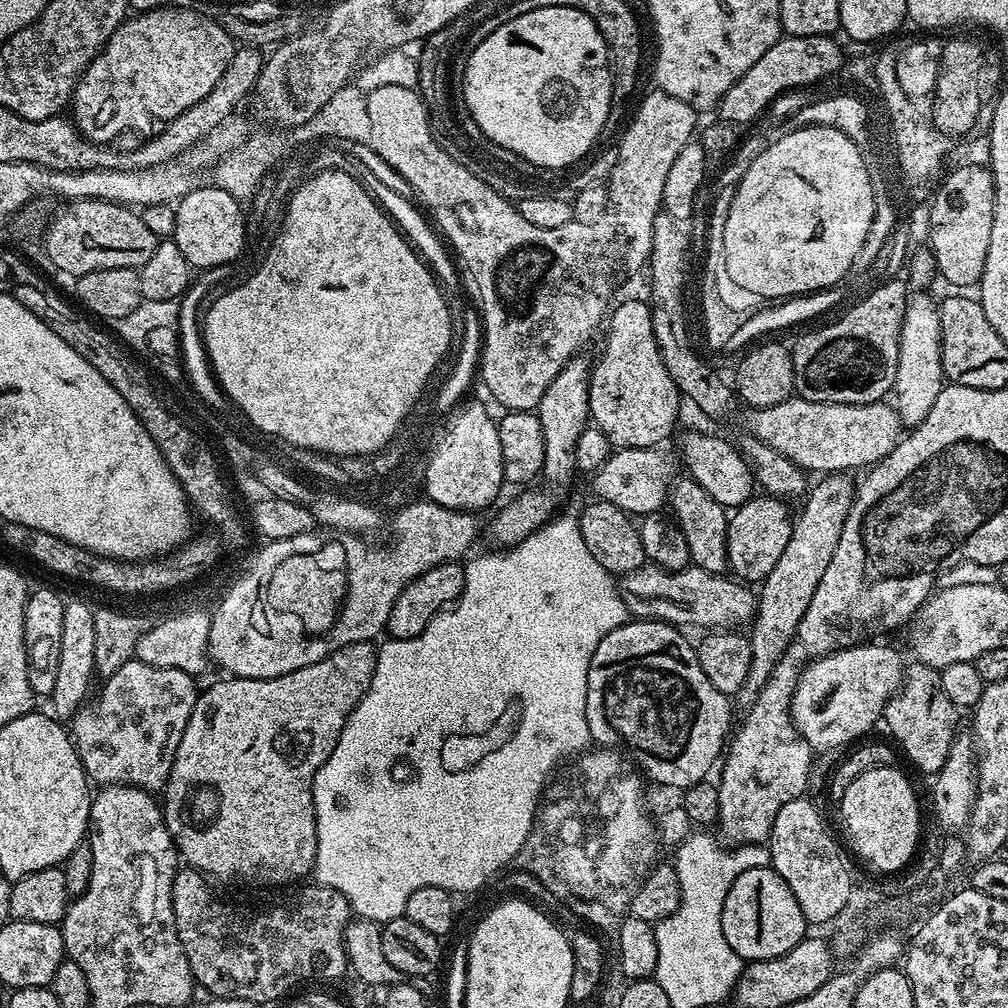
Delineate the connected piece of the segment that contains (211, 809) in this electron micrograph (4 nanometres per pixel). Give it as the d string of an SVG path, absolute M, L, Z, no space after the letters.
M363 640L357 644L342 646L334 654L314 662L310 666L302 666L290 674L282 674L274 678L242 678L233 676L223 678L217 684L201 691L194 702L194 710L190 714L190 722L186 722L186 730L182 734L182 742L176 751L174 766L170 770L168 784L162 790L162 811L166 826L171 828L176 846L183 863L187 867L195 868L197 872L216 880L229 880L232 884L253 884L256 888L280 888L283 884L292 884L303 876L311 877L316 867L318 854L318 830L316 829L316 807L312 797L312 780L326 758L334 750L350 714L362 702L366 690L370 690L370 682L374 678L376 669L375 643Z

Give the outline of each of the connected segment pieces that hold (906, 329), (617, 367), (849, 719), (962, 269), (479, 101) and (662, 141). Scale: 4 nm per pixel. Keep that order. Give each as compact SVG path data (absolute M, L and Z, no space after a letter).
M920 292L911 299L910 307L914 309L916 316L904 318L900 335L898 374L893 384L893 391L894 396L898 398L896 409L900 421L908 428L920 426L946 383L942 362L939 307L928 294Z
M624 300L618 304L606 320L608 337L604 340L604 349L590 368L590 420L606 434L613 449L656 448L676 428L682 395L663 365L651 324L651 307L640 300Z
M860 644L857 648L845 646L835 652L829 652L826 656L818 656L811 661L801 671L800 681L796 684L796 693L792 696L792 721L796 724L796 729L802 733L809 745L814 750L820 748L840 748L843 744L848 744L851 740L856 740L859 736L864 736L877 723L881 723L885 708L888 707L890 701L901 691L902 685L906 680L906 660L903 660L894 649L888 644Z
M965 162L961 168L956 168L948 177L943 177L942 183L935 189L936 197L930 200L930 232L927 243L932 256L936 259L936 270L939 279L953 284L953 289L968 290L968 287L979 285L984 267L986 266L986 250L990 250L990 228L994 226L994 178L991 167L982 164Z
M546 6L545 8L530 8L526 14L506 22L506 26L498 26L494 34L484 36L481 44L468 56L468 65L464 68L464 104L472 115L474 123L480 127L481 137L484 140L492 140L498 146L526 158L526 162L534 162L534 166L543 168L571 169L571 164L576 164L596 144L608 115L612 112L612 69L608 67L608 51L606 42L594 26L594 22L581 8L567 8L566 6Z
M384 85L378 86L374 91L367 93L365 104L366 118L370 124L370 147L376 152L379 159L384 160L402 178L406 178L407 182L410 182L410 186L413 187L415 192L415 199L425 209L428 207L432 211L430 216L434 221L435 227L442 233L443 239L450 245L451 251L458 257L459 263L464 263L464 270L462 266L462 276L465 281L468 279L468 288L472 291L473 298L476 299L476 303L474 304L480 313L480 318L483 323L483 348L480 351L478 376L480 380L481 378L484 379L484 384L488 387L489 394L501 404L501 409L509 412L531 412L539 409L540 399L546 394L550 382L554 382L556 375L568 365L569 360L581 351L580 347L595 334L596 327L599 324L601 327L605 323L606 317L610 312L610 305L613 303L612 295L615 294L616 287L626 278L634 275L641 267L643 269L649 263L651 246L653 244L654 218L662 208L662 196L666 176L670 171L674 159L680 153L680 150L693 139L696 132L696 129L694 130L696 119L698 119L696 110L688 103L684 103L681 99L674 98L673 95L668 95L657 88L651 89L651 91L641 102L632 122L622 136L616 160L610 170L610 178L606 180L607 211L604 211L601 217L592 225L580 225L571 222L557 229L543 229L540 226L534 226L533 223L526 222L526 219L522 218L522 214L519 213L517 205L511 199L495 193L486 182L481 178L475 177L470 170L466 170L465 166L460 166L458 162L454 162L453 158L450 158L446 154L446 150L440 149L438 142L431 137L427 108L423 104L423 98L421 98L416 88Z

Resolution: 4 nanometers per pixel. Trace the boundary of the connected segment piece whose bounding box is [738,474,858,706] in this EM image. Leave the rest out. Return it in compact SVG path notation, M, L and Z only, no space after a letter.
M824 474L817 479L820 481L816 489L812 488L807 493L808 501L800 512L800 520L798 516L793 523L782 556L759 585L758 611L750 624L750 670L738 693L738 700L745 706L755 703L756 696L766 686L774 666L778 666L780 659L788 655L788 647L796 638L798 626L814 598L814 590L818 590L830 566L830 558L834 558L834 550L838 550L838 538L842 538L842 530L858 491L850 477L848 474Z

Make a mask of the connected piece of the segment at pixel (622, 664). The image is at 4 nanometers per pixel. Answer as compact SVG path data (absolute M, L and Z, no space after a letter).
M632 618L629 619L628 623L610 630L610 634L606 634L606 638L602 638L602 642L598 642L598 650L594 650L594 654L590 658L588 689L586 690L586 722L588 723L589 737L597 745L616 750L621 747L621 740L622 743L629 744L634 751L645 752L648 756L638 760L638 768L652 784L665 784L666 786L674 786L685 790L693 784L703 781L709 775L707 772L712 767L714 767L713 769L717 767L718 761L725 751L726 741L730 736L728 727L732 724L732 708L728 705L728 702L730 702L729 697L716 690L713 683L707 678L706 671L699 664L697 649L694 647L693 642L691 644L680 632L683 631L677 625L665 624L662 620L651 618Z

